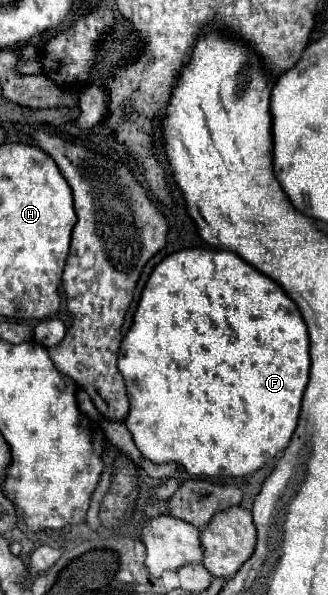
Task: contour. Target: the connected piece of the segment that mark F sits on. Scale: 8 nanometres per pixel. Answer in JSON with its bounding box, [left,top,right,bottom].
[118,247,310,477]

